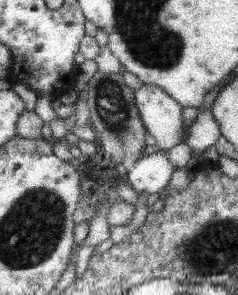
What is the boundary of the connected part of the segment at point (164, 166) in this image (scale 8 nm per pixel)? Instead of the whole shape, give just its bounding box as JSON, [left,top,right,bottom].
[126,150,174,200]

